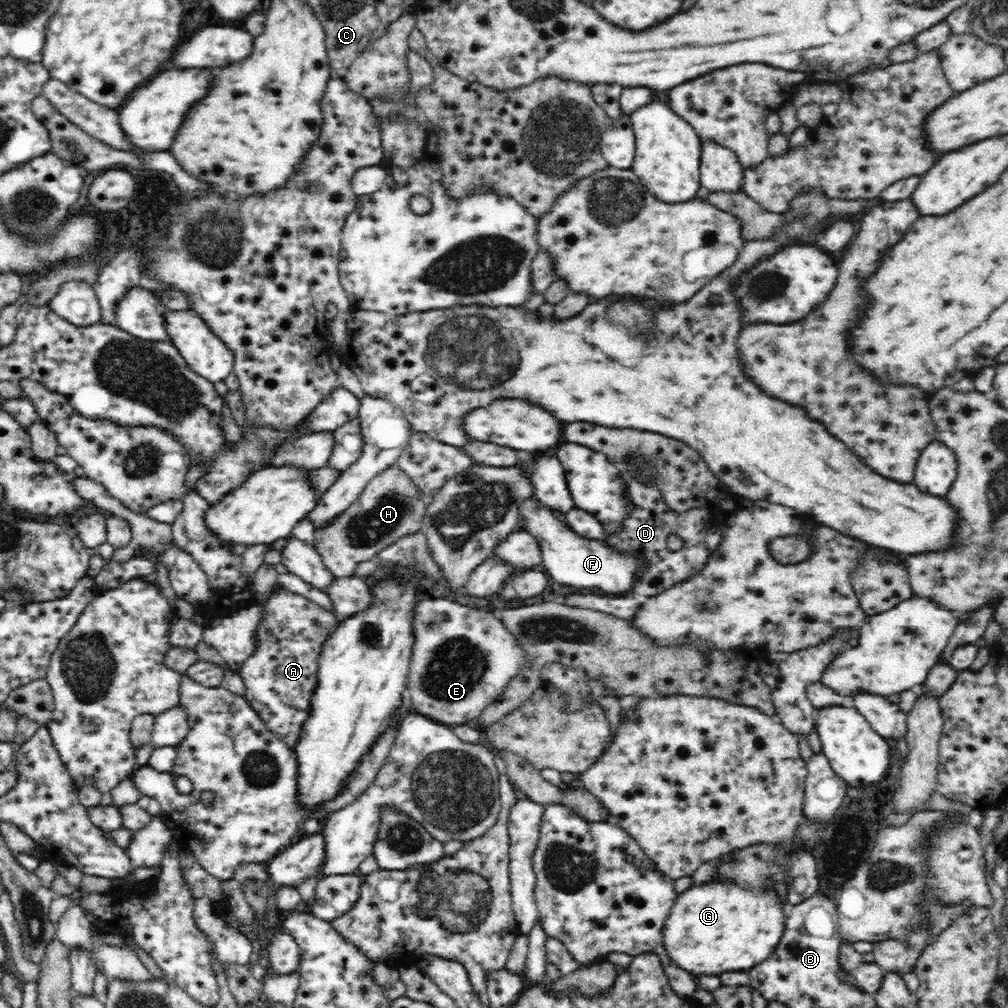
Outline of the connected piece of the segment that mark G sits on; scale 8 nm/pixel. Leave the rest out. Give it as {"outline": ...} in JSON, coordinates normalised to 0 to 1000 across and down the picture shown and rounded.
{"outline":[[[728,875],[688,877],[673,889],[659,915],[660,944],[668,956],[688,968],[742,963],[774,937],[781,902],[768,884],[752,886]]]}

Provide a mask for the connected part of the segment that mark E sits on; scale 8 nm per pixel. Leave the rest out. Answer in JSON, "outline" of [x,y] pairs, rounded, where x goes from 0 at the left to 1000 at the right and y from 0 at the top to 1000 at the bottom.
{"outline":[[[440,587],[432,593],[418,593],[413,599],[409,630],[411,638],[403,681],[408,692],[408,704],[442,719],[460,719],[464,714],[474,712],[499,687],[504,677],[525,659],[519,642],[490,607],[486,609],[467,602],[453,592],[440,592]]]}

